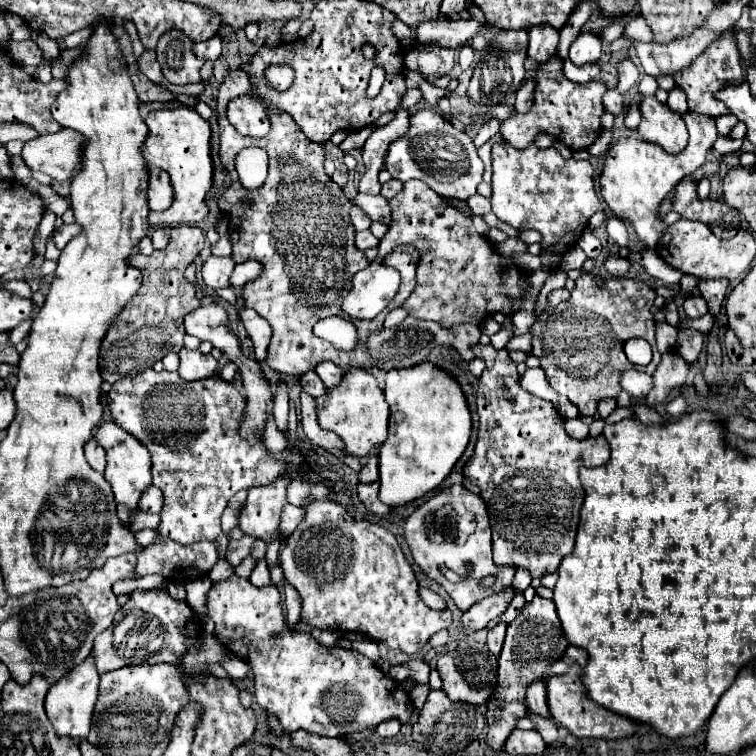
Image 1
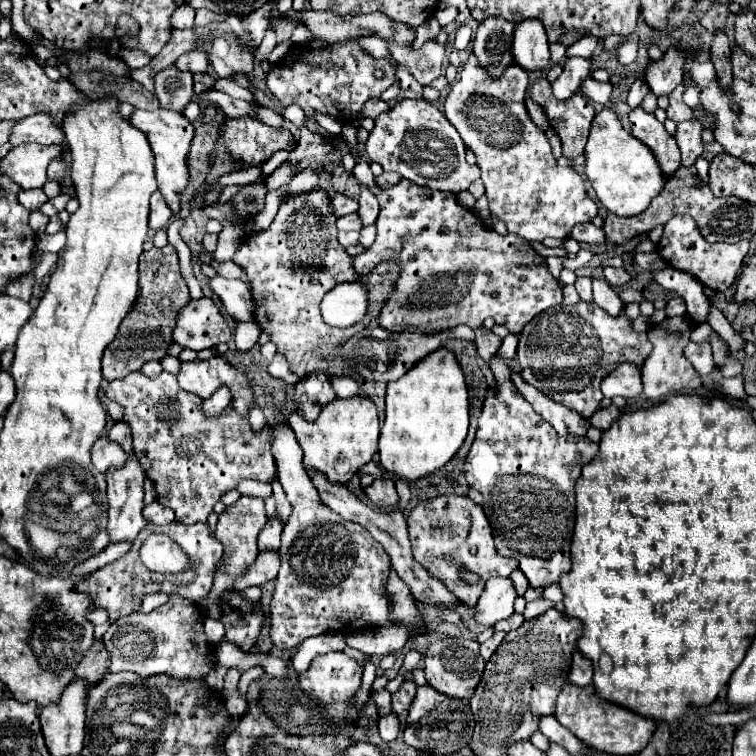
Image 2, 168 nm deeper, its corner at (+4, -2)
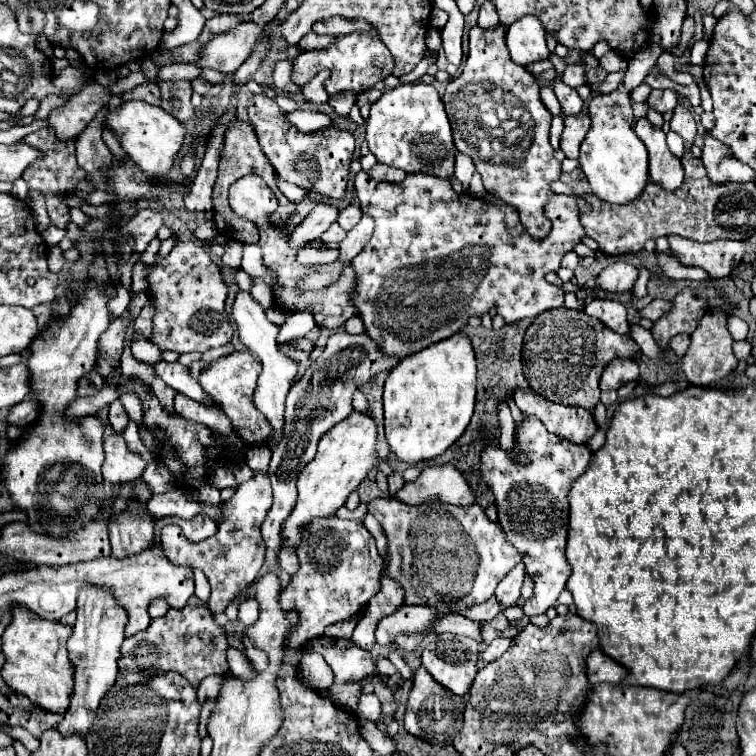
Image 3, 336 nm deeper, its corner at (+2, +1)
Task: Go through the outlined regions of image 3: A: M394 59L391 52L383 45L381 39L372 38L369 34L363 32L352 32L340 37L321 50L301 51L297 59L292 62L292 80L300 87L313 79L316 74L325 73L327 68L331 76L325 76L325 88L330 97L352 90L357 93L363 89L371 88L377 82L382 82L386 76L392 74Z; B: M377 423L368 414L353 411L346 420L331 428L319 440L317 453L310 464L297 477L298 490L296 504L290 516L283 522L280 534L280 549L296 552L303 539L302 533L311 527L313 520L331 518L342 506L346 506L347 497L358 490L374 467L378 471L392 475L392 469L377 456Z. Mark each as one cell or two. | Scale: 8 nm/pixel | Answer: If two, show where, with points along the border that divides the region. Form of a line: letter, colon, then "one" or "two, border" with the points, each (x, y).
A: one
B: one

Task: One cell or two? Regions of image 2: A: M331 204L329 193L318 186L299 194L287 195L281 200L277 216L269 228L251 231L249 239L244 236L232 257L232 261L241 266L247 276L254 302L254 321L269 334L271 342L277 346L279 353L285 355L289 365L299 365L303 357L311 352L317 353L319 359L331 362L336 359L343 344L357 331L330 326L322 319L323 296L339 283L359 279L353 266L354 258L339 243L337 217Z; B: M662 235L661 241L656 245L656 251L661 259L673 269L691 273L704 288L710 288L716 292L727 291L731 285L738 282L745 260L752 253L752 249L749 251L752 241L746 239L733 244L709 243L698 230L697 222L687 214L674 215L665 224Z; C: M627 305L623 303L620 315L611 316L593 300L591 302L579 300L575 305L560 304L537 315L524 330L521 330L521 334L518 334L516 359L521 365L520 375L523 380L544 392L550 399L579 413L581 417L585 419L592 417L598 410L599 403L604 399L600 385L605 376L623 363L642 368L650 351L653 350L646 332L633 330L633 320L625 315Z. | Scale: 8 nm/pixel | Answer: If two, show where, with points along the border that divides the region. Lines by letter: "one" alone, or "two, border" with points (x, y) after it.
A: one
B: one
C: one

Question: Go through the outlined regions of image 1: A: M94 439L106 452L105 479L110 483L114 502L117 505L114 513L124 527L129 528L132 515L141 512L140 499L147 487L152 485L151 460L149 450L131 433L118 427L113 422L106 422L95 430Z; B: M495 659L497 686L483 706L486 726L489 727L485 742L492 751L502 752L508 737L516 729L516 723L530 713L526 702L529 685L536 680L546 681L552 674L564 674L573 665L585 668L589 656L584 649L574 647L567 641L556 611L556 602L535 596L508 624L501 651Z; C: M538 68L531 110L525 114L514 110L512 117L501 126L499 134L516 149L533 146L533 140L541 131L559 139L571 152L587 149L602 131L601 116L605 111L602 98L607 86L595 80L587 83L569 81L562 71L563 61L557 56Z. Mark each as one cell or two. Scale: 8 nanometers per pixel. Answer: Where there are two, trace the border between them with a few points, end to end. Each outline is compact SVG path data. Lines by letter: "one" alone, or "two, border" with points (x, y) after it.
A: one
B: two, border (569, 644), (564, 653), (552, 666), (552, 673)
C: one

